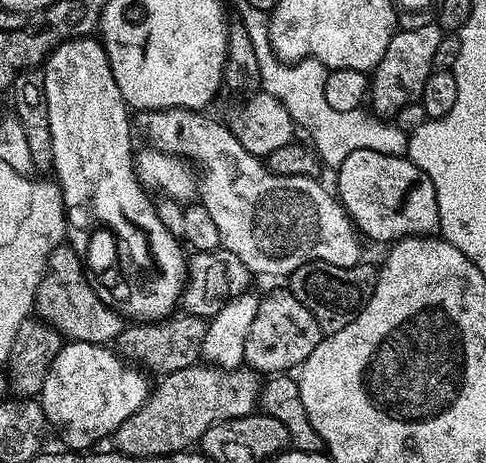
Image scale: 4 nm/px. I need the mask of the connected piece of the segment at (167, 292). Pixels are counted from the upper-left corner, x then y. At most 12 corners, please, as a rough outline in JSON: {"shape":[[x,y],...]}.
{"shape":[[68,38],[43,91],[68,227],[91,214],[159,262],[114,309],[172,317],[184,247],[140,186],[102,41]]}

